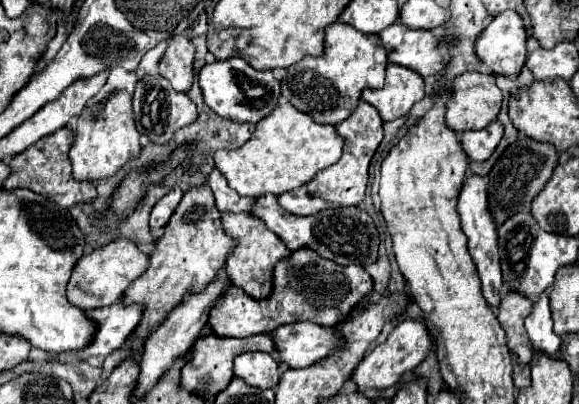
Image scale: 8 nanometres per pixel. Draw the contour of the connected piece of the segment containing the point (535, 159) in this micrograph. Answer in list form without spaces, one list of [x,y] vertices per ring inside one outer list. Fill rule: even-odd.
[[[518,134],[518,140],[510,144],[502,156],[498,158],[496,166],[490,170],[490,182],[488,182],[488,208],[494,216],[496,226],[504,224],[506,218],[514,216],[518,210],[522,210],[530,200],[546,186],[546,182],[552,178],[552,170],[560,162],[560,152],[552,144],[542,144],[532,140],[526,134]]]

